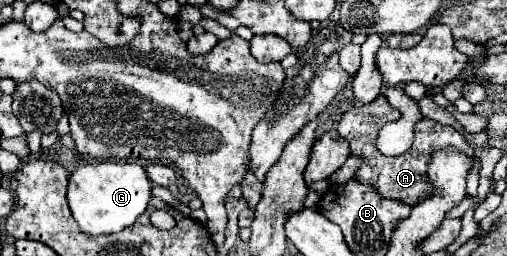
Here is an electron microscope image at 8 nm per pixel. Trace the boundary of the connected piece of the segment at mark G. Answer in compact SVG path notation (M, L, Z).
M97 161L81 165L71 173L67 199L79 229L91 237L97 237L131 227L137 217L145 213L151 201L151 189L153 183L147 179L147 173L141 165L121 161Z

